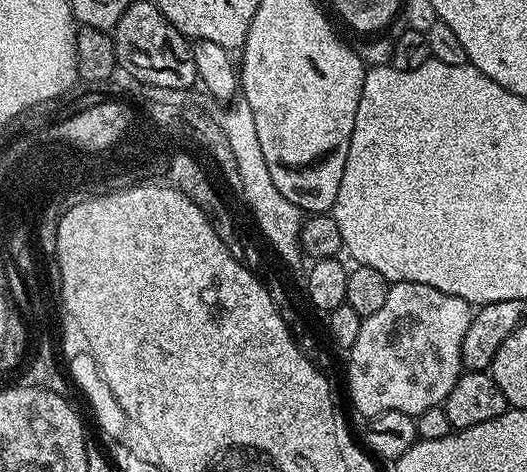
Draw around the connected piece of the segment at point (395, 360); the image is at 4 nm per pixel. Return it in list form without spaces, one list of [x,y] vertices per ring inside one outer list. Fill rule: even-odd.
[[[414,282],[393,283],[383,306],[363,319],[359,337],[347,353],[348,392],[355,410],[362,418],[367,420],[388,410],[400,410],[416,418],[424,410],[445,403],[463,371],[463,340],[473,313],[473,307],[462,298],[444,294],[435,287]]]

